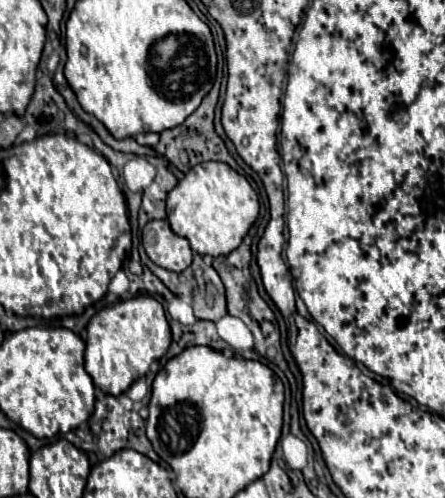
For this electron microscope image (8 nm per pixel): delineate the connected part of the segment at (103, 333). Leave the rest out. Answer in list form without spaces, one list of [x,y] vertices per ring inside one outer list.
[[[138,295],[126,301],[118,301],[110,307],[98,311],[88,323],[86,339],[86,373],[92,377],[94,385],[104,393],[120,395],[128,387],[144,377],[150,363],[160,359],[172,341],[172,331],[166,321],[164,307],[150,295]]]

